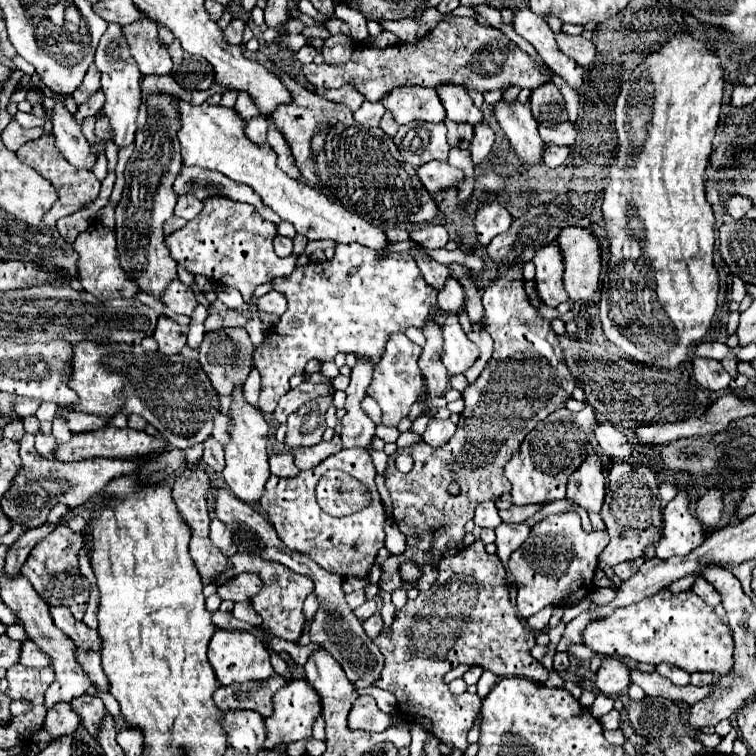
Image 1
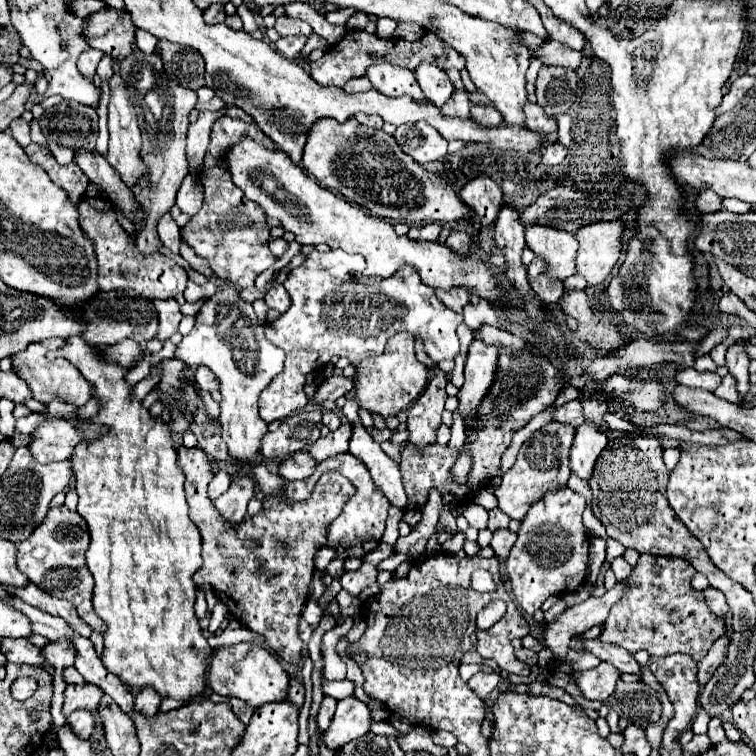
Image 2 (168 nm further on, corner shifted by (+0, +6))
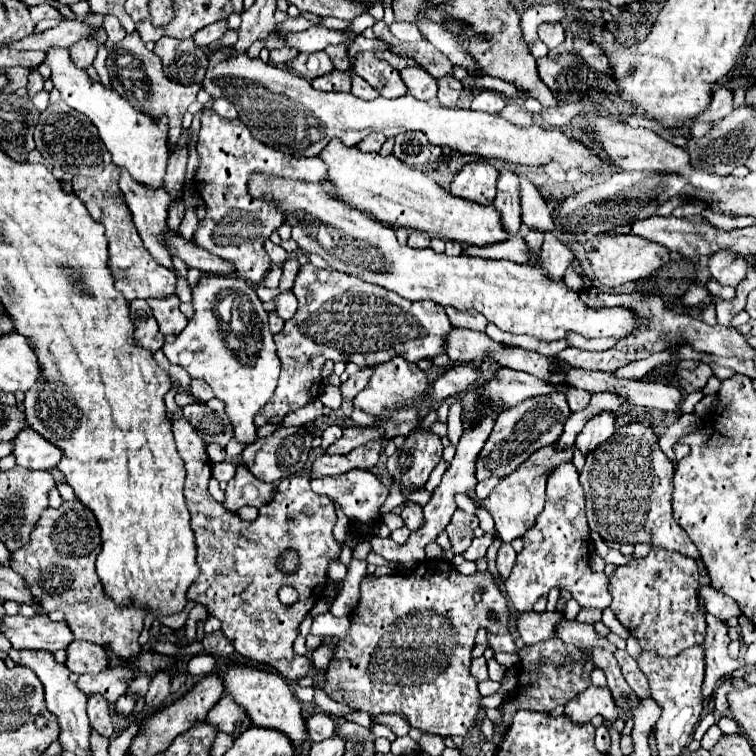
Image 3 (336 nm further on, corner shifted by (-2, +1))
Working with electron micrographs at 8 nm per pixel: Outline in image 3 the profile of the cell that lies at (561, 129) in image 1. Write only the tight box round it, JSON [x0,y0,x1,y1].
[500,104,534,126]

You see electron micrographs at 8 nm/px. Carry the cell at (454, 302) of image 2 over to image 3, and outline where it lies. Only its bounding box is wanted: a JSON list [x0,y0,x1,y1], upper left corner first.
[446,308,486,332]

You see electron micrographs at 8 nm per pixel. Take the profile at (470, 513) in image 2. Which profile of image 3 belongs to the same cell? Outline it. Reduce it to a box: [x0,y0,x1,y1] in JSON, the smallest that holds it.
[442,510,478,562]

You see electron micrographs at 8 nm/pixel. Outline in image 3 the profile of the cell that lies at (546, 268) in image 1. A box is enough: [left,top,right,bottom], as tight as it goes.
[520,174,568,240]

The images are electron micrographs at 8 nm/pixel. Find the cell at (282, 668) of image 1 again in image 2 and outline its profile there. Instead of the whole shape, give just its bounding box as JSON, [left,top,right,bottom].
[288,679,304,707]

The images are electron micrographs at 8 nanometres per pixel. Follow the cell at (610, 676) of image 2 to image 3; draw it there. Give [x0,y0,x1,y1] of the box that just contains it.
[564,686,618,724]

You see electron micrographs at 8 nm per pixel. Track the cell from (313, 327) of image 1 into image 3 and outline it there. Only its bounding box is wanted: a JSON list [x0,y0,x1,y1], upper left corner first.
[256,264,452,428]

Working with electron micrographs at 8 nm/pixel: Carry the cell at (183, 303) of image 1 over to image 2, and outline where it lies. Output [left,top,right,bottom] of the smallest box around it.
[78,197,188,299]

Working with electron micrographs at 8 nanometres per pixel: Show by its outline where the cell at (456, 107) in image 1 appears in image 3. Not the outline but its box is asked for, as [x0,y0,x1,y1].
[400,66,436,102]

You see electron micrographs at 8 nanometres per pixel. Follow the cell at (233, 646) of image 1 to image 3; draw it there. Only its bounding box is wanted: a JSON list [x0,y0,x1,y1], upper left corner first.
[224,664,308,754]

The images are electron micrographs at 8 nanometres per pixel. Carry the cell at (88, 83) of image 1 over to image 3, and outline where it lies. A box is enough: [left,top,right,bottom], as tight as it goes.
[68,40,98,68]

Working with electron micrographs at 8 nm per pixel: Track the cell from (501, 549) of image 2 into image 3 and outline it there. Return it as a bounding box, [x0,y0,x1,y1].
[496,544,516,580]

